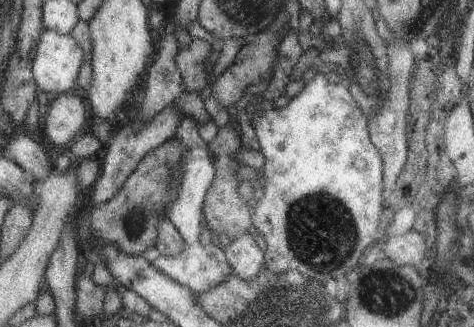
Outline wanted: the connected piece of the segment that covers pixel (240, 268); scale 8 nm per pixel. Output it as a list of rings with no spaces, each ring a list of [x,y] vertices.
[[[248,233],[232,239],[226,245],[224,255],[226,255],[228,263],[232,265],[232,273],[244,281],[254,279],[264,267],[262,245],[256,243]]]

